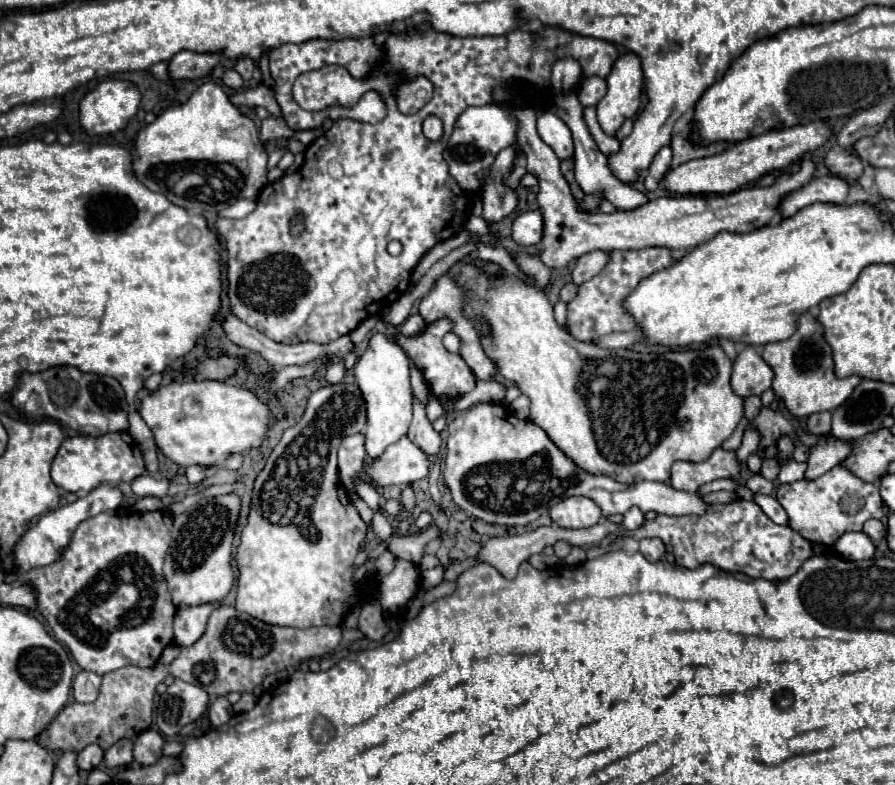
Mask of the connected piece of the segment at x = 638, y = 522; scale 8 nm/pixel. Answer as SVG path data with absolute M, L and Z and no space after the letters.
M630 508L628 512L622 514L620 526L622 526L624 530L638 530L638 528L642 526L642 522L644 522L644 514L642 514L638 508Z

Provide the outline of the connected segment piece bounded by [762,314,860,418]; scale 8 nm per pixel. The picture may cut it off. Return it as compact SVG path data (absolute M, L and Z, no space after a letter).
M812 314L800 316L798 328L788 340L766 344L764 352L762 352L762 358L774 370L772 390L786 404L790 414L798 416L798 418L810 416L814 412L824 412L824 410L838 408L852 394L856 384L860 384L858 376L838 378L834 374L832 348L824 338L822 324Z

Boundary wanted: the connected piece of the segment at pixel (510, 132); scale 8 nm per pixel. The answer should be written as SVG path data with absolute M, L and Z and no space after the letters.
M486 104L486 106L466 108L458 118L454 134L450 136L448 146L444 150L450 174L466 192L478 192L482 180L490 174L498 152L508 146L516 146L516 132L518 132L518 120L502 106Z

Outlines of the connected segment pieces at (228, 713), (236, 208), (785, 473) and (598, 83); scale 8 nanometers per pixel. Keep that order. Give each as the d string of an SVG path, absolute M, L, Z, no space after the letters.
M224 696L216 698L216 700L210 704L210 708L208 708L208 718L210 718L210 724L212 724L214 728L226 724L226 722L232 718L232 704L230 704Z
M238 198L236 202L232 202L230 206L227 206L219 212L219 217L240 219L247 216L256 208L255 199Z
M794 460L782 465L778 474L780 484L789 484L802 479L806 468L806 462L796 462Z
M592 76L592 78L584 78L578 90L578 98L582 102L582 106L596 106L602 96L606 94L606 80Z

